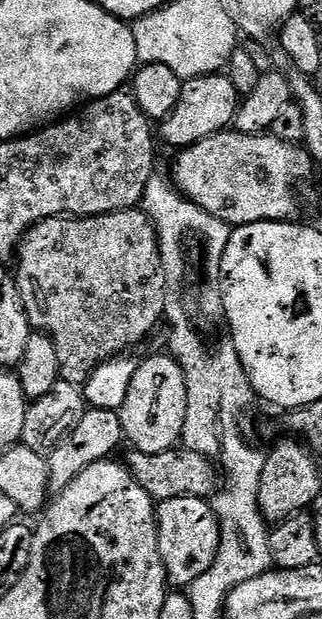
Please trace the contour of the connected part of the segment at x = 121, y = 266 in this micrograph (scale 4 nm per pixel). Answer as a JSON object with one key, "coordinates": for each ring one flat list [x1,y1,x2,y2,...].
{"coordinates":[[141,208,125,209,115,213,105,213,95,217,49,217,40,223,36,223,30,230,22,236,22,241,18,245,16,254,16,280,18,282,18,294,22,300,22,306,26,312,26,317,30,320,31,330,39,333,47,333,52,339,52,347,56,347,56,359,60,359,60,378,73,385,85,386,86,380,93,375,97,369,106,361,111,361,114,357,121,357,129,354,130,349,134,349,158,324,163,324,167,316,166,296,166,272,160,259,160,247,158,246,158,236,154,230,154,225,146,218,146,214]]}

